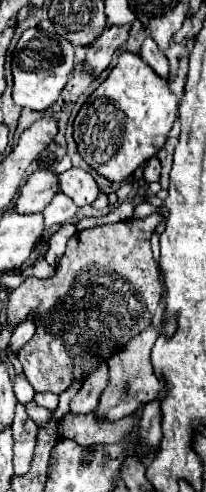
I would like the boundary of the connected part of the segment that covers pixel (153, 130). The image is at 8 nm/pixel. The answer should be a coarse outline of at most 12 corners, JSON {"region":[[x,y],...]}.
{"region":[[122,51],[74,119],[108,181],[156,155],[178,97]]}

